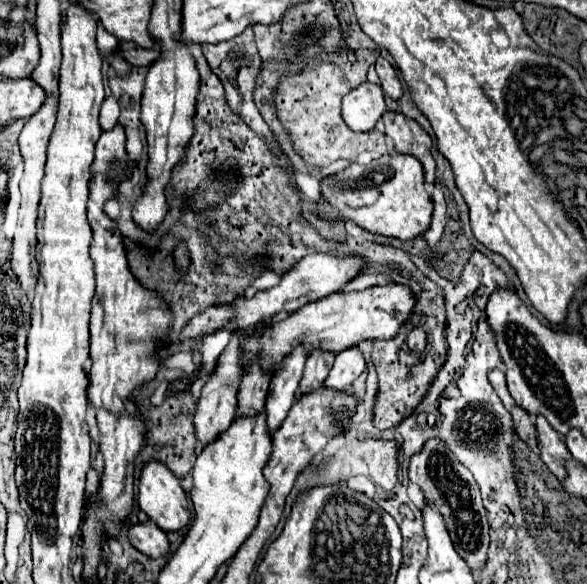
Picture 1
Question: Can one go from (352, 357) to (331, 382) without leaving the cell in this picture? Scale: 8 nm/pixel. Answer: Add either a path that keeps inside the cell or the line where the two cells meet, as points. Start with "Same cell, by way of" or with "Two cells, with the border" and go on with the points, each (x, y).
Same cell, by way of (342, 381)

